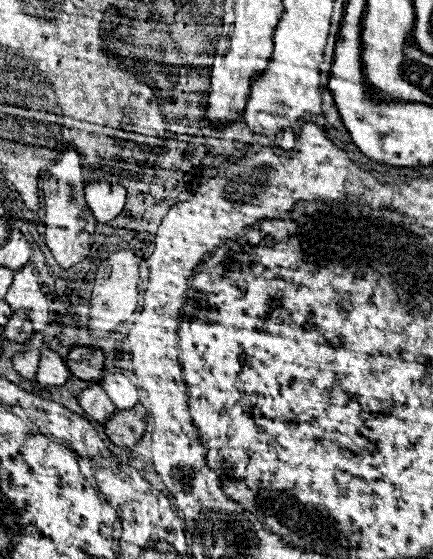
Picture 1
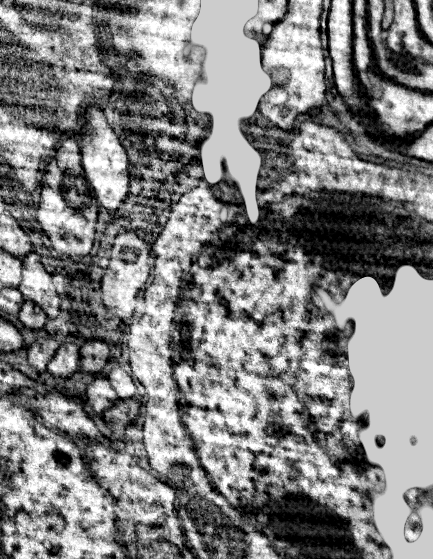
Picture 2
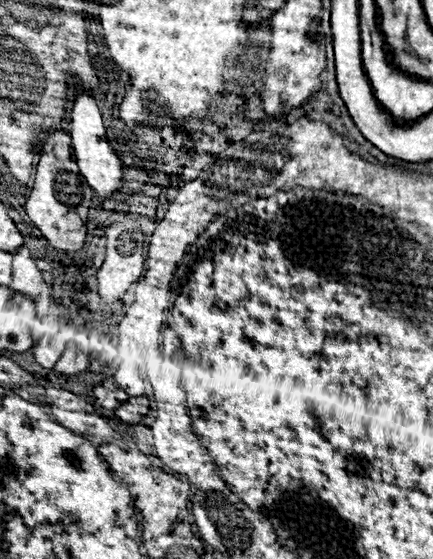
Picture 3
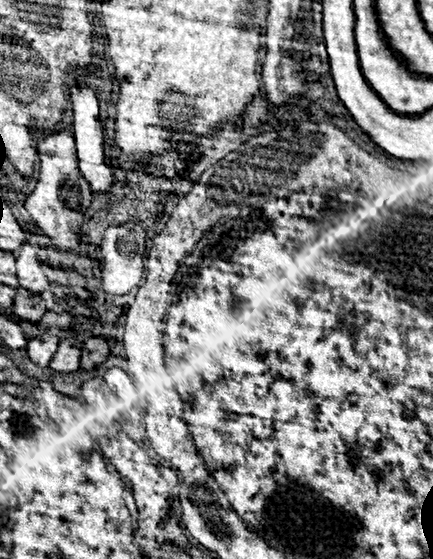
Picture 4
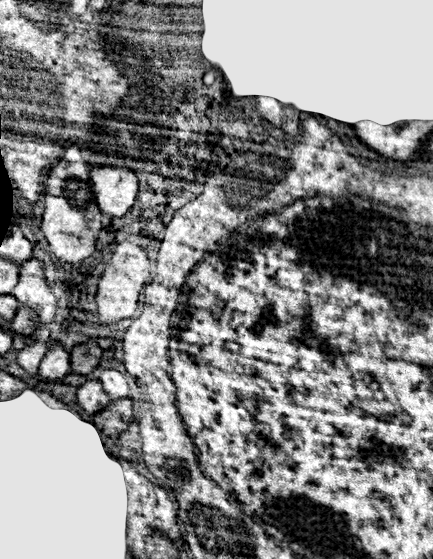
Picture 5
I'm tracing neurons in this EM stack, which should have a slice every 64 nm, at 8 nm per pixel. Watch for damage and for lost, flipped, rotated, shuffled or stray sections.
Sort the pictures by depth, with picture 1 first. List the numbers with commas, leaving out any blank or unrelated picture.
1, 5, 2, 3, 4

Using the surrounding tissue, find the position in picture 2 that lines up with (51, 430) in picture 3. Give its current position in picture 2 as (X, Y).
(43, 430)

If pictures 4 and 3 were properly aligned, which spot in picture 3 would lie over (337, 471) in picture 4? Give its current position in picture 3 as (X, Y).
(339, 480)

